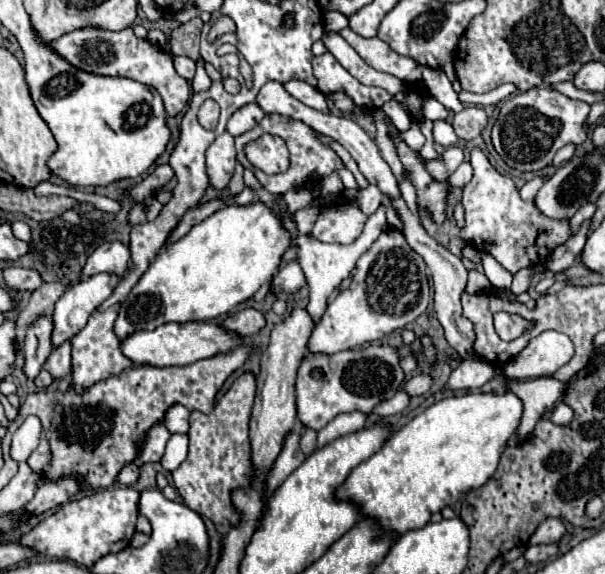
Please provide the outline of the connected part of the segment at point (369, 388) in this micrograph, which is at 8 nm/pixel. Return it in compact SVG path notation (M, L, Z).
M387 344L365 346L365 348L335 352L333 356L325 356L321 352L319 354L307 352L307 356L303 358L299 366L299 374L297 374L297 418L307 428L321 430L337 414L353 412L353 410L369 414L379 402L393 398L403 386L405 386L405 372L401 370L401 364L399 364L399 350L393 346L387 346Z

